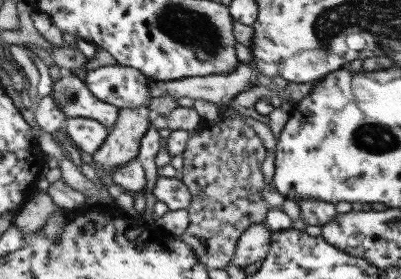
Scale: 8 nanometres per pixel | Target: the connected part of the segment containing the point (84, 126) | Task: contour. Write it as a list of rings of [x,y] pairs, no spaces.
[[[88,117],[68,118],[66,132],[76,147],[83,152],[94,154],[109,137],[109,129]]]

